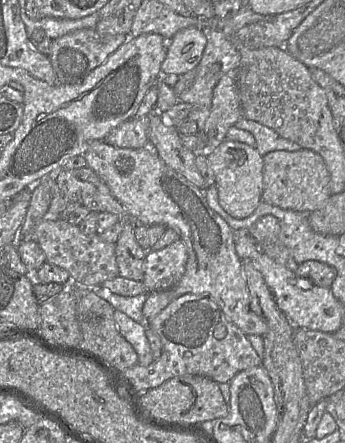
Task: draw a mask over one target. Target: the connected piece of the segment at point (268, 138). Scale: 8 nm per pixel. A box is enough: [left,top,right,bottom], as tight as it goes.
[235,118,301,155]

